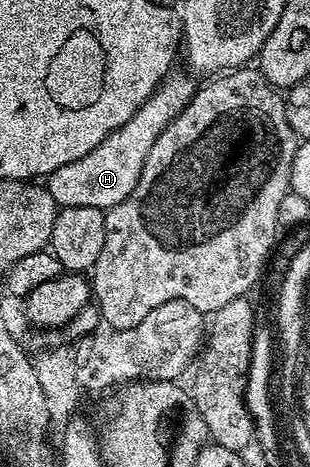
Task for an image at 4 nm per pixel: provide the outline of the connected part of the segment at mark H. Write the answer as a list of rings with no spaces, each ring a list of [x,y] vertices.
[[[169,73],[168,77],[162,79],[160,86],[149,96],[94,152],[86,152],[78,160],[70,164],[62,164],[53,174],[47,175],[46,185],[50,196],[54,196],[57,207],[63,208],[98,208],[105,212],[112,206],[122,204],[130,192],[134,192],[134,184],[138,184],[138,176],[142,174],[142,164],[146,164],[146,156],[150,156],[150,148],[154,148],[154,140],[162,136],[162,132],[182,113],[196,95],[198,82],[191,73],[176,74]]]

